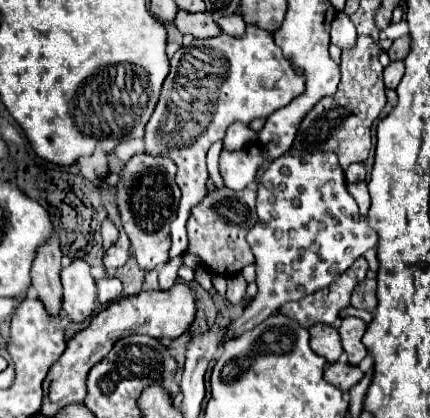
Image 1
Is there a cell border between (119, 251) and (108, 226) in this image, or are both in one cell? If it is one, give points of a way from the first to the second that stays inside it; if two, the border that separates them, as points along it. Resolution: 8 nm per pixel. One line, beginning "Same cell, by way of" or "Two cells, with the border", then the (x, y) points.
Two cells, with the border (104, 249), (111, 248), (111, 246), (113, 246), (113, 244), (115, 244), (115, 242), (117, 242), (117, 240), (119, 239), (119, 225)

